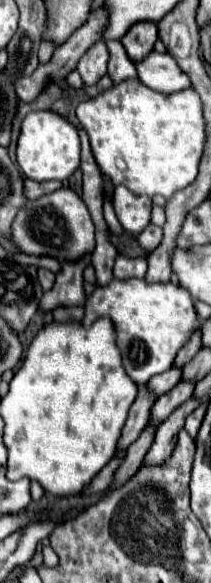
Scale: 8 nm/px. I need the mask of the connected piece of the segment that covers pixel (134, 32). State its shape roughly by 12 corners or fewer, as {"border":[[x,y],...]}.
{"border":[[134,23],[120,41],[134,63],[154,49],[156,23]]}

